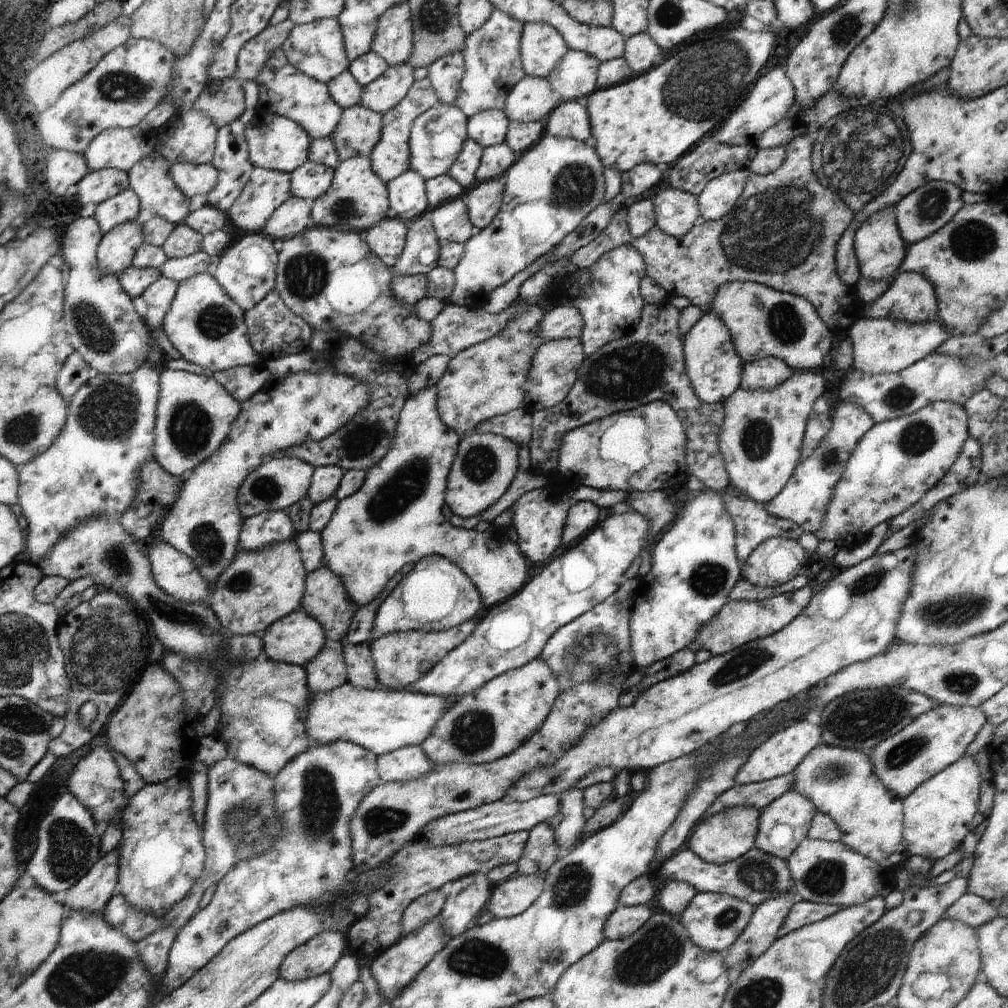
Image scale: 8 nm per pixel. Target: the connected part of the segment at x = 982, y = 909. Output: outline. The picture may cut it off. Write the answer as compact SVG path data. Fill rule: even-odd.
M968 892L950 906L942 919L960 922L976 929L999 917L996 906L980 896Z

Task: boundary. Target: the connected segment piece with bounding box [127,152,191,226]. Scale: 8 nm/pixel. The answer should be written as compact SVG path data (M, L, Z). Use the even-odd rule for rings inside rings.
M154 152L127 173L129 188L139 197L142 209L176 226L189 214L191 200L175 188L167 166L168 162Z

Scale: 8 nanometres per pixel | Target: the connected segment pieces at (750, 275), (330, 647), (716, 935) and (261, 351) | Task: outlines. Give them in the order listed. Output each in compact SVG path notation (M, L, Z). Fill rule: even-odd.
M799 135L790 140L785 145L784 151L784 161L775 172L766 175L751 173L748 176L735 206L721 220L701 221L685 236L679 238L670 237L658 228L653 228L638 238L630 235L627 213L625 208L622 208L613 215L610 224L595 240L568 257L570 262L580 269L588 269L608 252L629 245L640 254L645 265L645 274L653 284L662 288L668 297L674 295L686 297L700 311L709 312L706 306L709 306L713 295L722 284L749 281L803 297L814 306L818 317L830 331L836 334L846 332L856 318L859 318L862 302L853 294L854 288L848 287L837 278L835 249L838 240L854 220L854 212L845 204L842 197L838 196L837 191L819 184L811 165L813 143L806 135Z
M327 640L325 648L305 667L305 672L312 693L328 693L347 684L342 643Z
M697 892L687 908L677 918L685 927L691 942L702 951L724 953L734 945L738 936L752 919L754 907L738 898L719 893Z
M276 290L245 312L245 324L252 349L263 359L278 359L310 350L313 329L286 307Z

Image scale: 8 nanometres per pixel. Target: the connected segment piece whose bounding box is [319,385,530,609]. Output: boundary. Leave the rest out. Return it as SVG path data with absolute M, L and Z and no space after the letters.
M434 385L409 396L400 412L390 451L367 471L363 486L355 494L338 502L328 525L319 533L324 566L343 579L347 594L359 608L373 602L407 563L416 564L431 555L453 561L476 586L484 608L497 607L526 585L530 563L520 553L516 542L510 540L510 527L492 525L484 533L478 533L475 529L456 528L442 515L447 479L462 436L444 425L438 413L437 399Z

